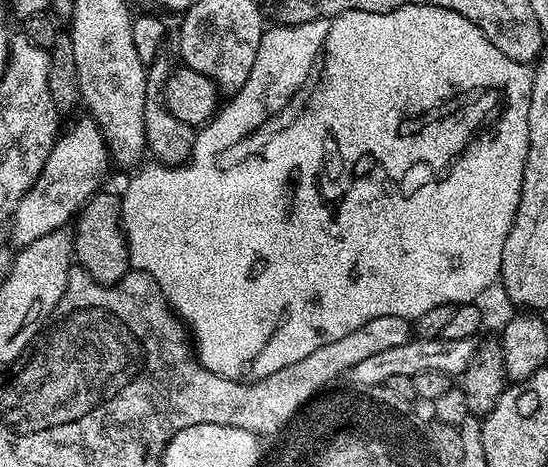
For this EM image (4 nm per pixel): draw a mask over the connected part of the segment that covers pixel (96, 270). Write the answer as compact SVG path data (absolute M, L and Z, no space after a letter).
M96 192L77 215L75 230L73 229L74 257L78 265L87 270L89 276L93 276L93 280L103 286L111 286L127 275L132 264L131 253L127 251L127 236L123 233L123 204L120 195L103 193Z

